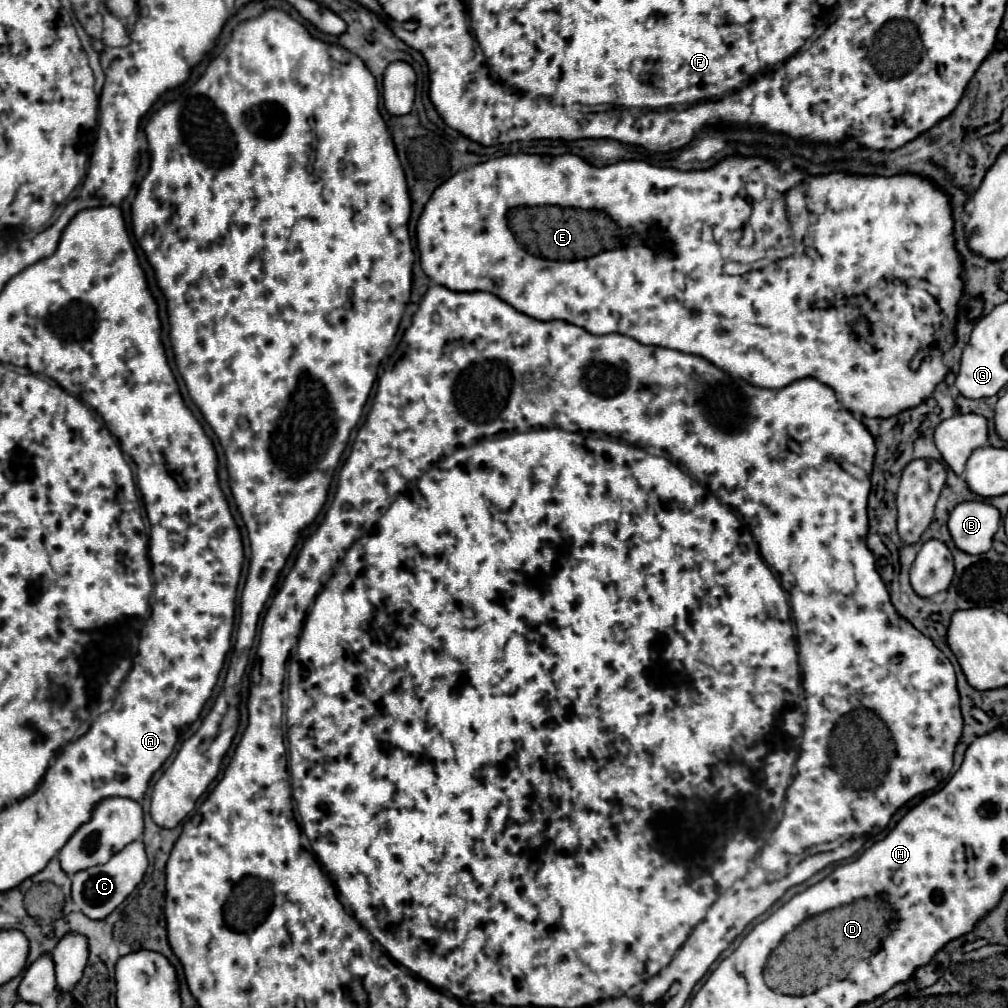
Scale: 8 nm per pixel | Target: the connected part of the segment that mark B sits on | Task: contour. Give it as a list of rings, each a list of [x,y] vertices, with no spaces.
[[[963,502],[949,518],[949,532],[955,546],[967,554],[985,554],[999,528],[999,510],[987,502]]]

